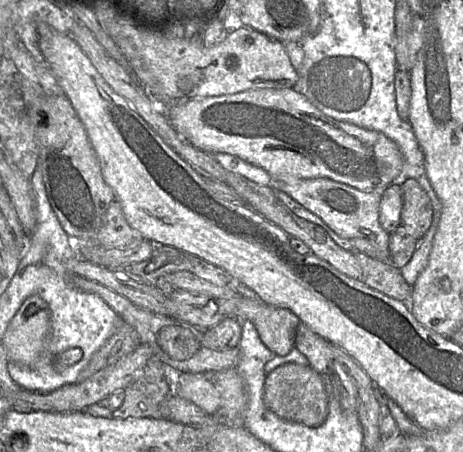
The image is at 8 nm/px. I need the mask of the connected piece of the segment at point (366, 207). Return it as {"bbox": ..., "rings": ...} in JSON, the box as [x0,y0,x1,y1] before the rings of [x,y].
{"bbox":[272,178,389,250],"rings":[[[328,178],[273,181],[272,186],[282,190],[305,209],[318,216],[337,235],[345,239],[367,238],[380,250],[389,250],[389,234],[379,222],[382,193],[363,192]]]}

